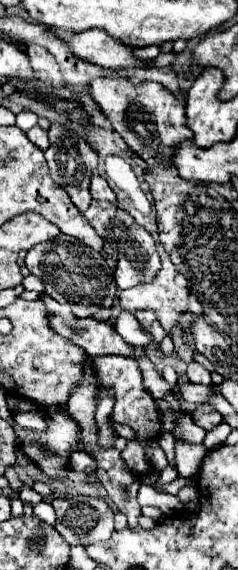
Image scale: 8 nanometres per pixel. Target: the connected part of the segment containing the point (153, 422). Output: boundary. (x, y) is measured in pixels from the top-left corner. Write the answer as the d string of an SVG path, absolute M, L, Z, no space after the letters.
M99 356L99 358L93 358L93 368L97 372L97 378L107 388L113 388L115 392L115 408L113 408L111 420L131 426L141 440L157 438L161 434L159 410L151 394L147 394L147 390L141 386L143 378L141 378L141 370L137 368L137 364L131 358L123 358L123 356Z

